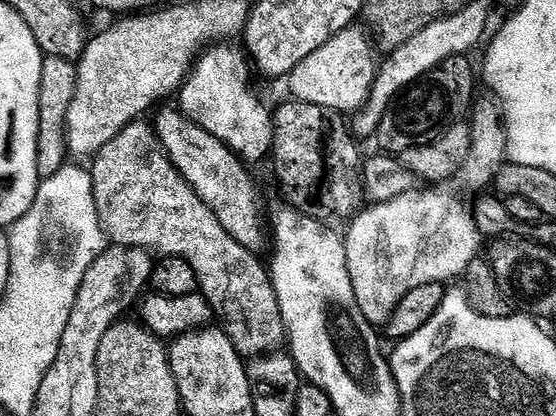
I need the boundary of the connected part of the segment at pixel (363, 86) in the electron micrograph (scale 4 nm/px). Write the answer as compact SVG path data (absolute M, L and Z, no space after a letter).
M347 26L335 32L321 48L295 65L287 76L289 95L294 100L309 102L334 113L356 108L368 96L377 80L379 58L368 33L359 26Z

